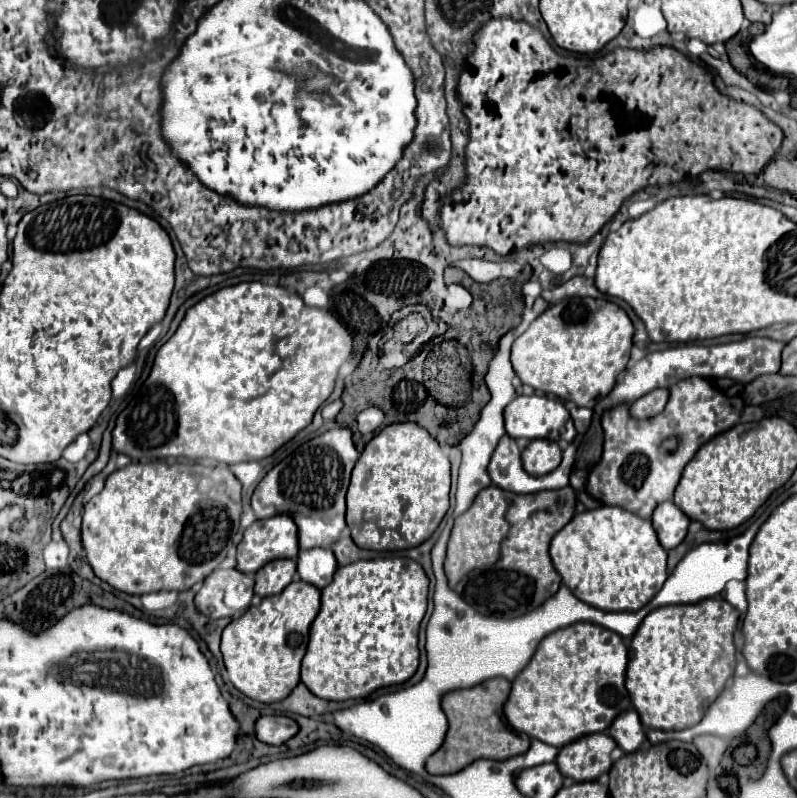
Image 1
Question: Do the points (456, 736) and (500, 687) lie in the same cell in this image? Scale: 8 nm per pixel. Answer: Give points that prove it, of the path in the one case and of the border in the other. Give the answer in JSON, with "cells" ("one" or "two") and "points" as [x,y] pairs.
{"cells":"one","points":[[474,710]]}

